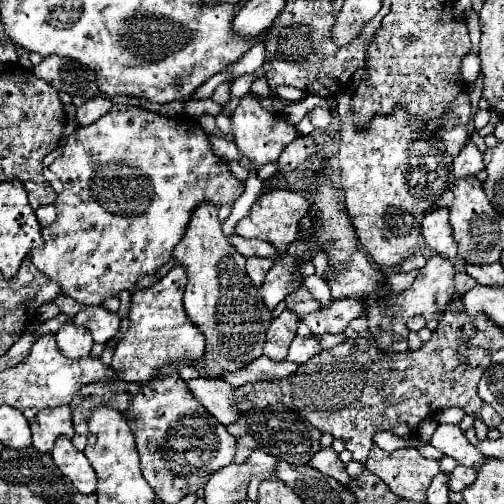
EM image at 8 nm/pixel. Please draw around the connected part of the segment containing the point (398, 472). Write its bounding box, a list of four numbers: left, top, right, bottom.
[366,445,440,503]

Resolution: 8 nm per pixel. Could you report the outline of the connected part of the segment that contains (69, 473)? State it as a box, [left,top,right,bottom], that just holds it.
[52,437,96,493]

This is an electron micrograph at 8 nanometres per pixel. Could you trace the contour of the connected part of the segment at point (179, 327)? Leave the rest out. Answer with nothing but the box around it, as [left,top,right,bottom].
[112,265,204,383]

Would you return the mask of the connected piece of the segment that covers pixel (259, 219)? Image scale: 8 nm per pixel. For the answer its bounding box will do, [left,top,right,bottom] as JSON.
[236,187,310,253]

